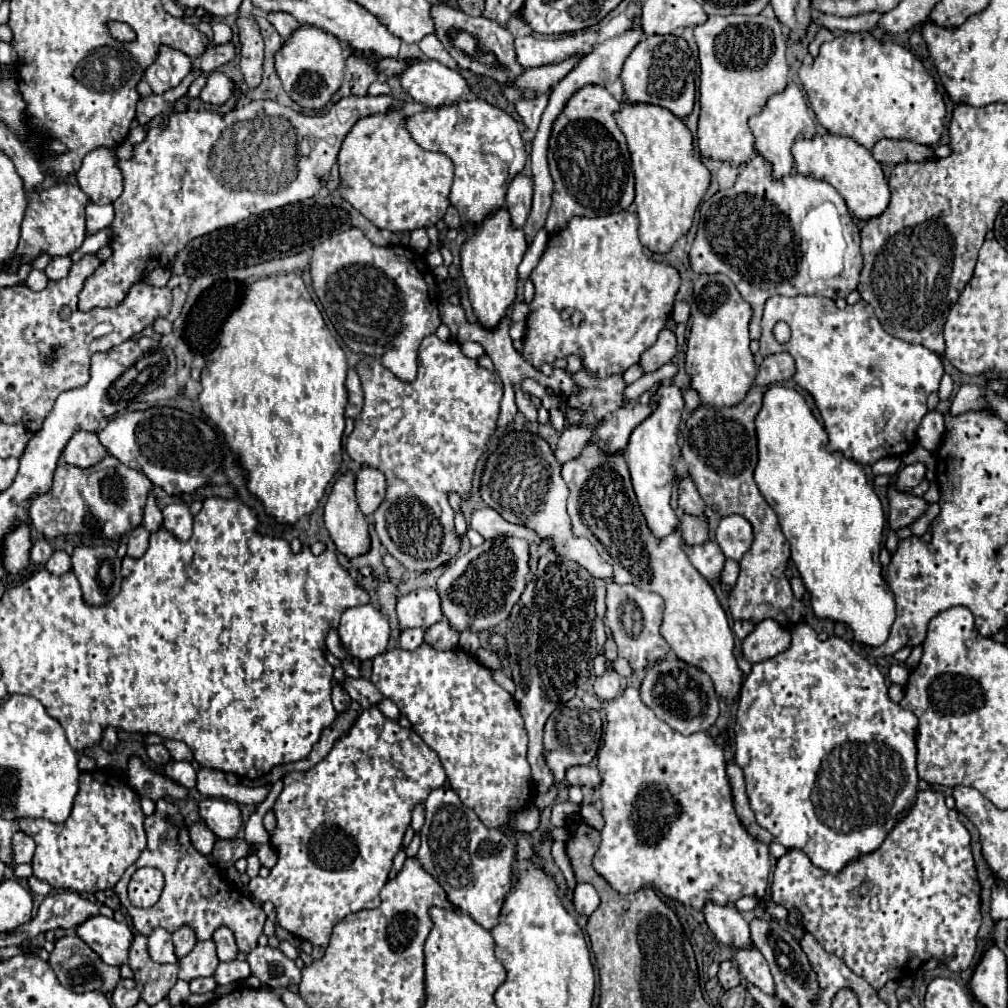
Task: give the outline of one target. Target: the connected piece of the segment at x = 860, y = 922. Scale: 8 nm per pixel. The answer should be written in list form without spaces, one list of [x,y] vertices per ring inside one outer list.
[[[919,789],[911,811],[887,833],[881,847],[847,863],[837,875],[813,867],[803,851],[789,849],[777,861],[771,887],[773,901],[789,911],[797,909],[803,927],[817,943],[827,953],[837,955],[873,989],[881,989],[891,979],[903,981],[911,977],[929,959],[945,963],[955,973],[965,971],[975,955],[975,935],[981,925],[979,893],[969,831],[959,821],[957,811],[947,809],[943,793],[933,789]]]

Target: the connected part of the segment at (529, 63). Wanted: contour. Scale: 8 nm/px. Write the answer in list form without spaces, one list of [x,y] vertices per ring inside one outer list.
[[[579,31],[559,39],[535,39],[533,35],[517,37],[515,51],[517,61],[523,67],[543,67],[551,63],[561,63],[567,57],[577,57],[597,43],[597,31]]]

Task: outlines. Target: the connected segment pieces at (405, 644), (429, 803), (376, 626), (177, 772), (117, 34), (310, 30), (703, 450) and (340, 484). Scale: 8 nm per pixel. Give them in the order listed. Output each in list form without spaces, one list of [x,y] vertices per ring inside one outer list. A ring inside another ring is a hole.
[[[405,629],[405,631],[401,631],[399,649],[413,651],[415,647],[419,647],[423,643],[423,635],[425,635],[423,629]]]
[[[441,787],[425,799],[425,825],[421,827],[421,865],[441,883],[449,899],[481,927],[493,929],[505,895],[511,889],[515,847],[501,829],[489,829],[477,813],[465,807],[453,789]]]
[[[371,603],[349,607],[341,615],[339,637],[343,647],[357,659],[367,661],[381,655],[389,643],[389,623]]]
[[[175,761],[173,765],[169,763],[169,765],[165,765],[163,773],[187,789],[193,789],[197,783],[197,771],[193,769],[193,765],[189,761]]]
[[[111,23],[109,31],[111,31],[113,39],[119,39],[123,43],[135,39],[135,31],[131,31],[131,27],[127,27],[127,23]]]
[[[303,25],[287,39],[287,43],[275,55],[275,69],[283,83],[283,89],[299,107],[309,111],[321,111],[341,87],[345,57],[341,51],[341,43],[335,39],[335,35],[329,35],[319,27]]]
[[[751,389],[735,407],[709,409],[701,405],[681,425],[681,455],[707,507],[719,515],[741,515],[753,527],[753,545],[739,561],[739,579],[729,593],[729,611],[733,619],[751,619],[757,623],[771,613],[779,625],[793,629],[805,619],[805,605],[793,597],[791,583],[785,575],[791,549],[787,539],[781,535],[775,511],[769,507],[753,481],[753,471],[757,465],[757,435],[753,421],[759,413],[761,399],[763,391]],[[769,605],[775,607],[769,609]]]
[[[345,471],[335,479],[323,519],[335,547],[345,553],[345,557],[353,559],[369,549],[367,519],[357,505],[353,471]]]

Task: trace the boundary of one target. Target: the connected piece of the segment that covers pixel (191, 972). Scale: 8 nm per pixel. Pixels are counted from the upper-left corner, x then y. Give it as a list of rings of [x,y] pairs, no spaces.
[[[197,941],[193,951],[179,959],[179,979],[193,981],[197,977],[211,977],[219,965],[215,943],[209,941]]]

